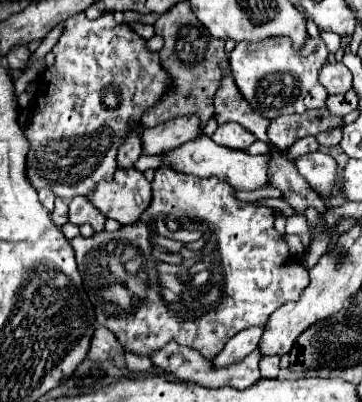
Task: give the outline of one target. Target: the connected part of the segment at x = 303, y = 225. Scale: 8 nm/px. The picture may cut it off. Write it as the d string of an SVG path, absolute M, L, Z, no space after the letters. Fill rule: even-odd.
M289 217L289 219L287 219L287 233L299 235L305 247L307 247L309 243L311 243L311 237L309 237L309 227L307 227L307 221L305 221L305 219L301 219L301 217Z

